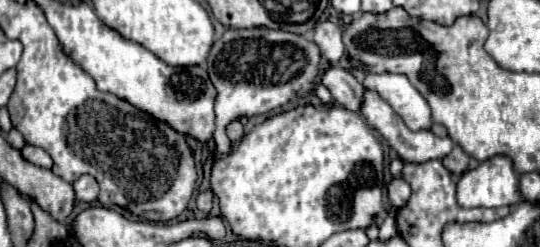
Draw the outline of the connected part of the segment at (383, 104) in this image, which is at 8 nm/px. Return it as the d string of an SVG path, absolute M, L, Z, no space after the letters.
M363 89L363 101L361 101L361 115L365 117L365 121L377 129L387 141L389 145L399 153L399 157L405 163L425 163L431 159L443 159L447 153L451 153L453 149L453 141L449 137L437 137L431 131L409 131L403 123L403 119L391 109L391 105L387 101L381 99L381 95L377 91L371 89Z

